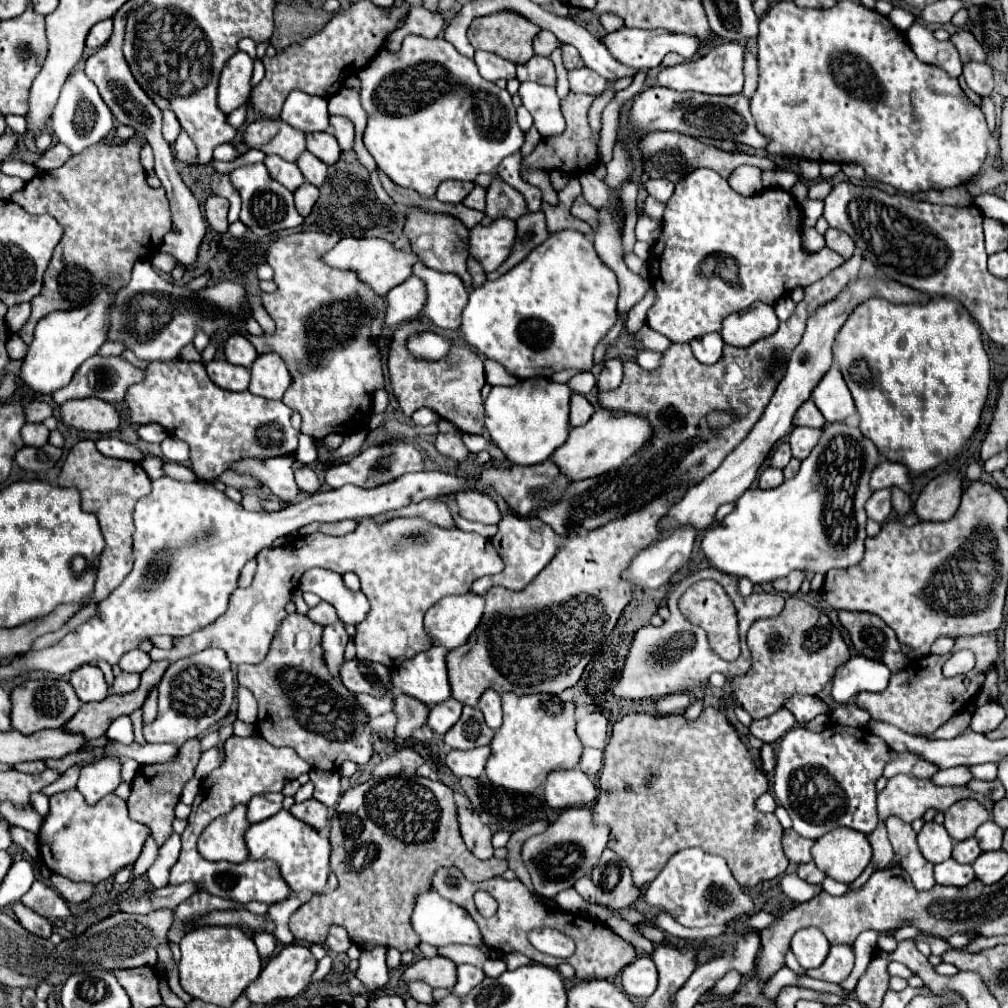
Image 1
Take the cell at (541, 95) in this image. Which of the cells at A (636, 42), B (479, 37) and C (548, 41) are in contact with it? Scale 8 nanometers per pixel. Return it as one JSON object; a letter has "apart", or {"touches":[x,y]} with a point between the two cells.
{"A":"apart","B":"apart","C":"apart"}

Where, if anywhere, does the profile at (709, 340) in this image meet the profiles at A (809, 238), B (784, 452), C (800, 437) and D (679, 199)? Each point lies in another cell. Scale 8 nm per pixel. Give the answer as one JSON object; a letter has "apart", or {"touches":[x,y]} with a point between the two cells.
{"A":"apart","B":"apart","C":"apart","D":{"touches":[703,334]}}

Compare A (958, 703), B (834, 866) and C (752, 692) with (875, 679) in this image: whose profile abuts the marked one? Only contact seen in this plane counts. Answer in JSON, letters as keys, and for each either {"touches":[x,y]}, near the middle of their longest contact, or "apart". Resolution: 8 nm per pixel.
{"A":{"touches":[874,691]},"B":"apart","C":{"touches":[841,666]}}

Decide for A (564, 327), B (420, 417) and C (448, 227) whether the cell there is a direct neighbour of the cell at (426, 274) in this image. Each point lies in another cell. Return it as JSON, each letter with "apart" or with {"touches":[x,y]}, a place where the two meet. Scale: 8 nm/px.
{"A":{"touches":[463,308]},"B":"apart","C":{"touches":[444,271]}}

